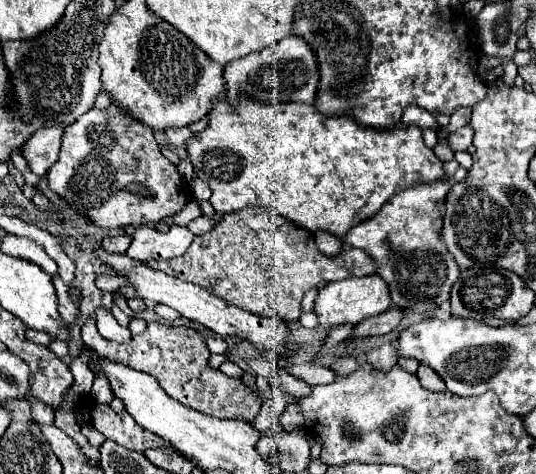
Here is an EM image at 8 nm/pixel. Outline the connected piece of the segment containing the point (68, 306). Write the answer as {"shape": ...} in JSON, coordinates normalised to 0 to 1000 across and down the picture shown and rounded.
{"shape":[[[101,582],[97,595],[101,595],[104,620],[108,620],[108,662],[112,662],[112,675],[119,679],[123,692],[131,692],[131,688],[142,684],[146,650],[131,637],[131,620],[127,620],[127,608],[123,608],[123,599],[116,595],[116,586],[112,586],[112,582]]]}

